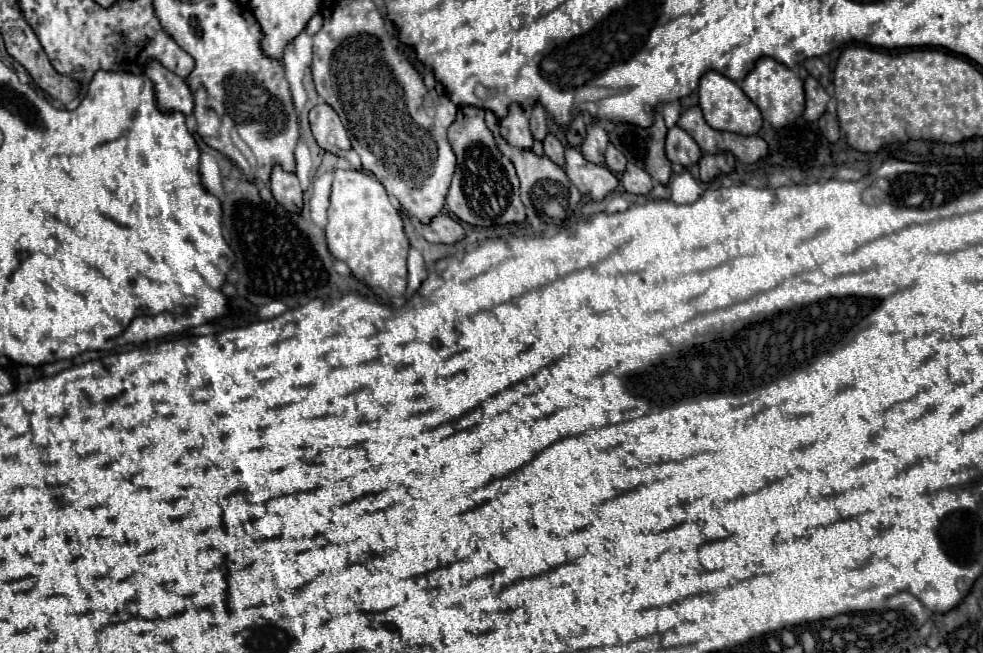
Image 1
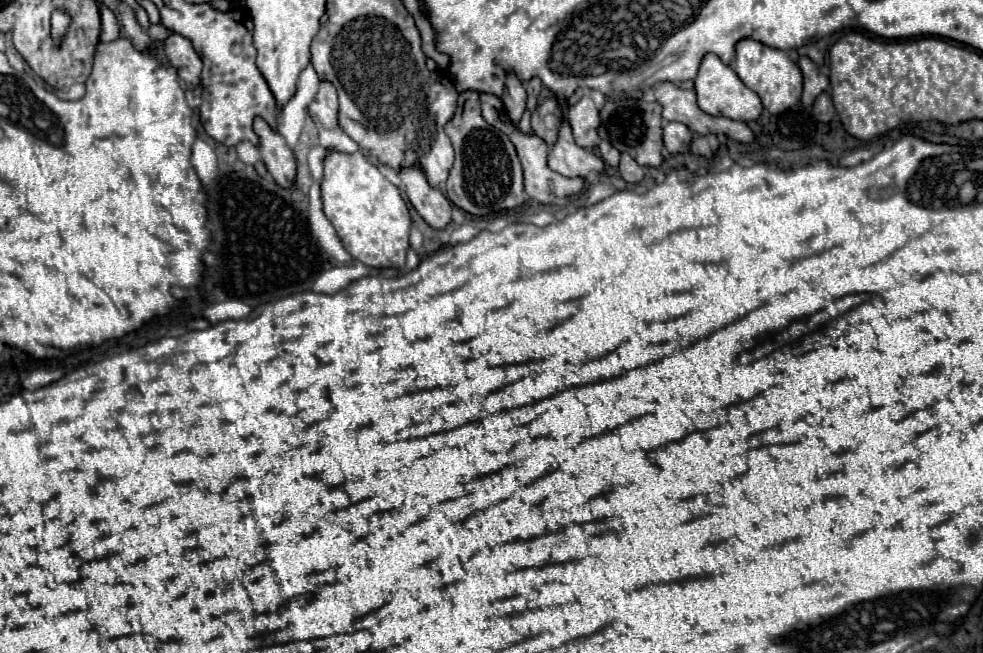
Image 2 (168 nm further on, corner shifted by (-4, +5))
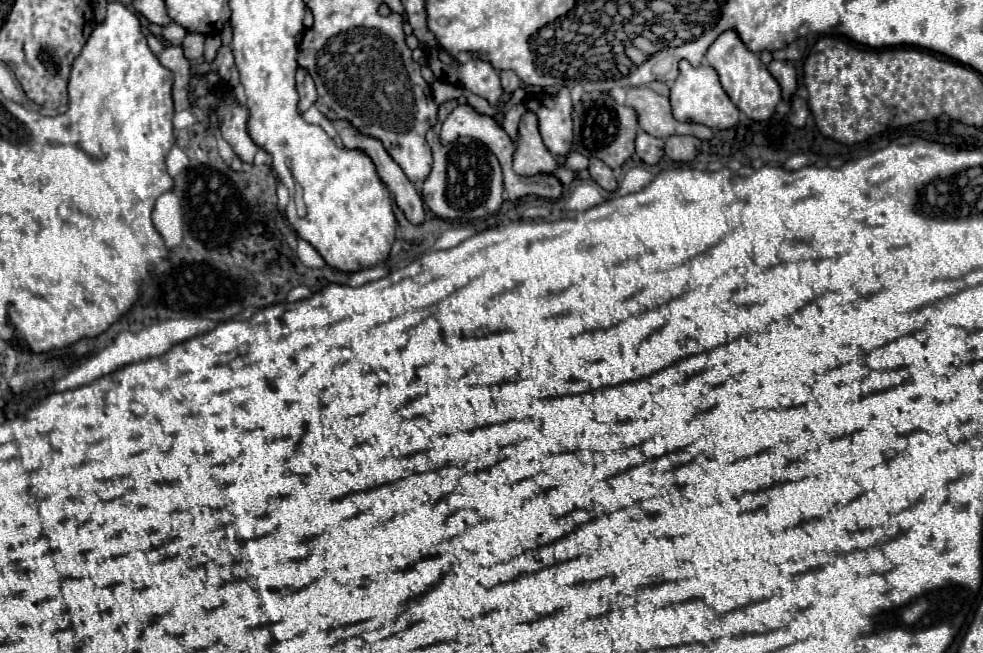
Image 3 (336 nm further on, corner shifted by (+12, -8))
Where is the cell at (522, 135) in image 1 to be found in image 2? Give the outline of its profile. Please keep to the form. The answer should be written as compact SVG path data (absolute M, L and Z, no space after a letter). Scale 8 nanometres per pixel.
M508 75L508 79L506 79L506 89L504 89L504 95L502 95L502 103L508 111L508 117L518 127L518 123L522 119L522 113L526 111L526 89L524 89L522 81L516 79L514 75Z

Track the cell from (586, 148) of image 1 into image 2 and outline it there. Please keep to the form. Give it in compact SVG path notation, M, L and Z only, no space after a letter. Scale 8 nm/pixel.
M584 95L574 107L570 107L568 119L572 125L574 139L580 147L594 149L600 143L600 135L598 135L600 117L598 117L598 109L594 107L590 97Z

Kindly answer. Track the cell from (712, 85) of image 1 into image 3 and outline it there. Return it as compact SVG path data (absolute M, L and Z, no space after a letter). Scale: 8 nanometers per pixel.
M680 60L678 68L680 68L680 74L670 88L670 104L672 104L674 118L680 122L698 122L716 130L732 128L738 122L740 112L728 98L724 88L720 86L716 70L712 70L712 66L706 66L706 64L692 66L688 60Z

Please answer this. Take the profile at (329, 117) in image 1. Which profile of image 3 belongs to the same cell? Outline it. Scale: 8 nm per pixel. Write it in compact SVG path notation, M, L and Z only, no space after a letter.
M298 68L298 70L296 70L296 90L298 90L298 94L300 94L298 108L300 108L300 112L304 112L310 104L316 102L314 82L312 82L310 74L308 74L304 68Z

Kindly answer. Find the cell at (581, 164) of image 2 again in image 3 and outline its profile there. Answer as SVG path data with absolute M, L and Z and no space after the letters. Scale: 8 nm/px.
M532 112L522 114L514 146L516 146L516 154L512 160L512 168L516 170L516 174L522 176L552 174L558 168L556 158L548 152L548 148L540 138L538 120Z

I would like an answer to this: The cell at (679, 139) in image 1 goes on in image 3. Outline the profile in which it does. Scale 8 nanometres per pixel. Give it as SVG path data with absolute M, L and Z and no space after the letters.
M640 132L636 136L636 154L644 164L656 164L664 156L664 140Z

